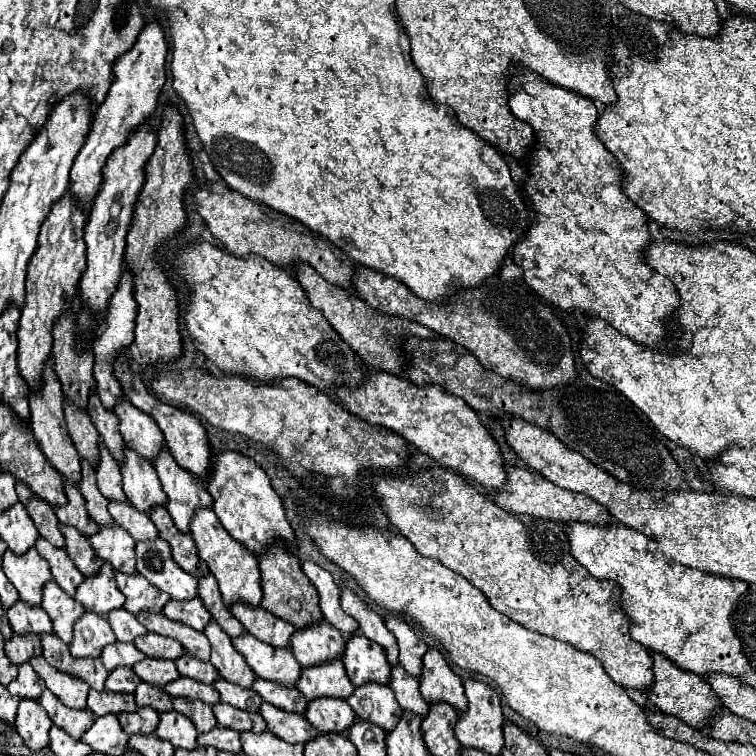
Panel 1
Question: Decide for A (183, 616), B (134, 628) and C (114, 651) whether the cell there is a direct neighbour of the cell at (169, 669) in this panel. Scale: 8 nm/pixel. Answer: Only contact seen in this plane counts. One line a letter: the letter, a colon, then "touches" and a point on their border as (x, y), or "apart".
A: apart
B: apart
C: touches (140, 661)

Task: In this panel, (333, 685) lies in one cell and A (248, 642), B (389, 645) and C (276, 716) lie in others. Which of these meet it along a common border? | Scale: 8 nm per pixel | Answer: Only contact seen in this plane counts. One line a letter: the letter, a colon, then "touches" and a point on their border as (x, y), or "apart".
A: touches (299, 678)
B: apart
C: apart

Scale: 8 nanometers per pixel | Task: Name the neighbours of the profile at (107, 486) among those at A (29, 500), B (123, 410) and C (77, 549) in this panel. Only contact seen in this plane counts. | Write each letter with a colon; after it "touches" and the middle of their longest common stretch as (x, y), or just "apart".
A: apart
B: apart
C: apart

